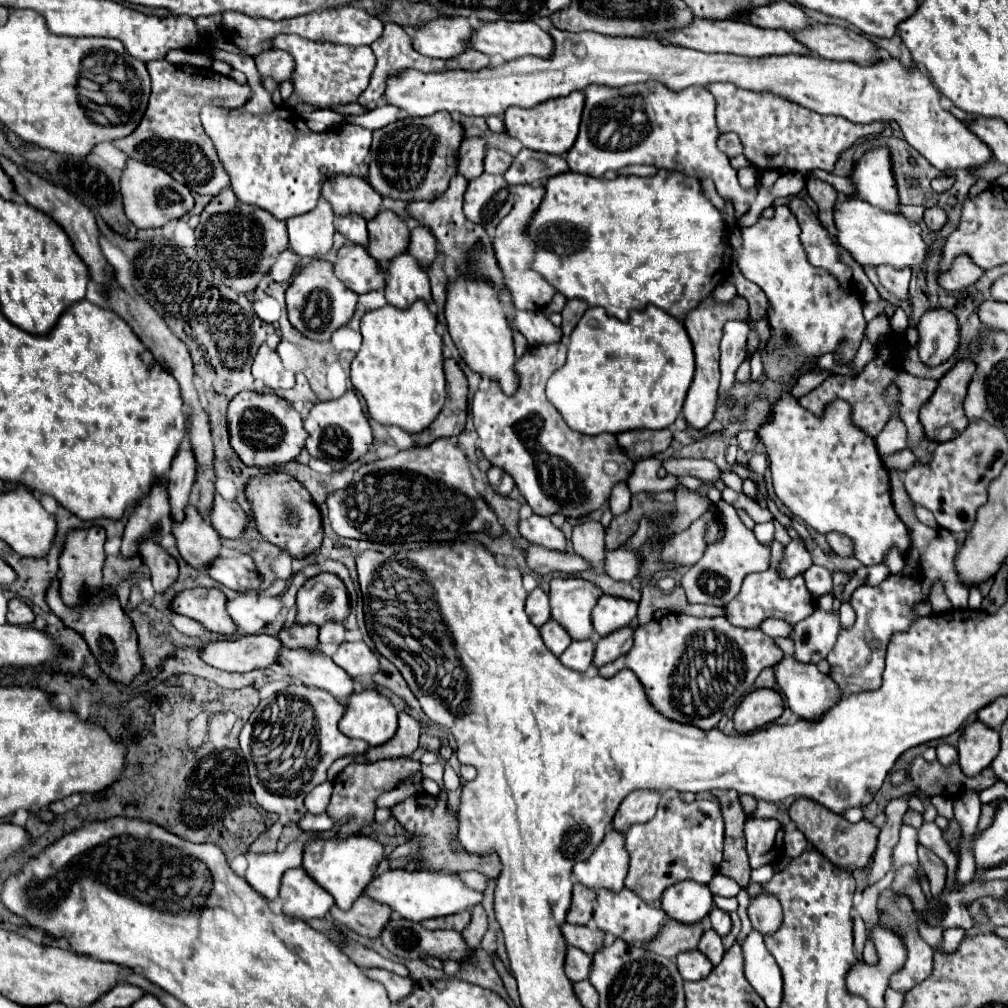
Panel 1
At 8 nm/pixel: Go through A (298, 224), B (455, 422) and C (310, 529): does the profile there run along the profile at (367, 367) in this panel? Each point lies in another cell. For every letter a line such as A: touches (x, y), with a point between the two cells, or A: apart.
A: apart
B: touches (444, 399)
C: apart

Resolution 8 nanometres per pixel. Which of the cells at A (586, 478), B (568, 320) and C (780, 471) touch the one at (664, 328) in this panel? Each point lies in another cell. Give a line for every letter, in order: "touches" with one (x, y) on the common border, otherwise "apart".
A: touches (559, 410)
B: touches (575, 324)
C: apart

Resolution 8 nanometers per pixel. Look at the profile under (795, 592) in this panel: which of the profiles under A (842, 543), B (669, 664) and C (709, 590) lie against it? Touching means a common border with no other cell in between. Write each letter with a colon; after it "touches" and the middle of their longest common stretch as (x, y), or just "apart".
A: apart
B: touches (738, 625)
C: touches (750, 573)

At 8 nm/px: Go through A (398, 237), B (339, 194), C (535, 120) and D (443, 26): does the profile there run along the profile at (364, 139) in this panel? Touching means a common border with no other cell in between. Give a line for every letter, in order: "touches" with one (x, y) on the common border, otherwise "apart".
A: apart
B: touches (332, 177)
C: apart
D: apart

